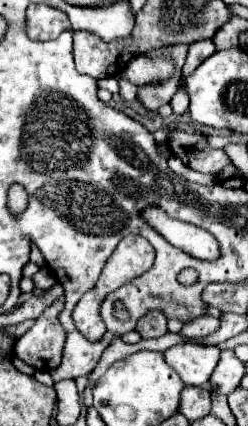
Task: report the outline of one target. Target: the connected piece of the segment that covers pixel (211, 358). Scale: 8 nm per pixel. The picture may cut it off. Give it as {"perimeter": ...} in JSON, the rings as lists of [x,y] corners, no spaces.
{"perimeter":[[[175,345],[167,349],[165,361],[177,371],[185,385],[205,385],[219,361],[219,347]]]}

